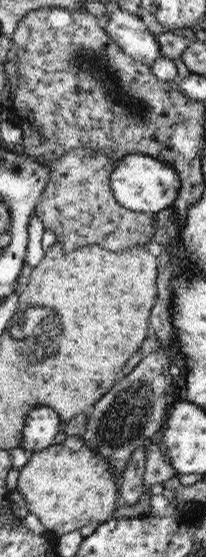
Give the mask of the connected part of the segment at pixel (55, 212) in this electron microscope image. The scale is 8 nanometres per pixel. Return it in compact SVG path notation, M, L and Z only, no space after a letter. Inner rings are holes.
M74 149L60 159L48 161L50 182L38 203L36 214L44 221L44 228L52 230L66 253L80 247L96 245L112 253L124 253L132 247L147 248L157 234L156 218L149 213L124 207L114 195L111 175L116 161L104 152Z

